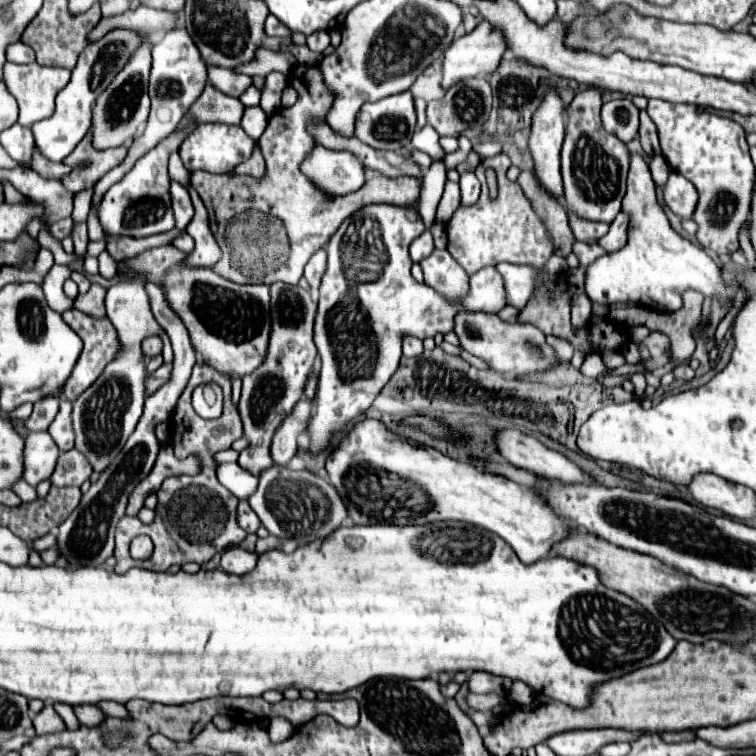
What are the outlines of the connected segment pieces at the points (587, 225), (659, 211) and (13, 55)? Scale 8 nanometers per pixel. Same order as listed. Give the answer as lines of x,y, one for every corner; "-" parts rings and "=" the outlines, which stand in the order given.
569,216
569,222
571,222
571,230
573,230
575,238
581,240
581,242
587,242
587,244
597,242
609,230
609,224
587,222
587,220
581,220
581,218
575,218
575,216
=
633,154
627,178
627,194
623,198
621,212
629,216
627,244
615,254
601,256
589,270
585,278
587,296
599,304
619,304
635,302
639,306
673,312
679,310
683,290
699,290
705,296
735,296
733,288
727,288
721,270
711,260
711,256
695,246
693,242
681,238
669,224
661,204
657,202
655,182
651,178
647,162
=
15,42
7,48
7,60
15,64
29,64
33,62
33,50
23,42

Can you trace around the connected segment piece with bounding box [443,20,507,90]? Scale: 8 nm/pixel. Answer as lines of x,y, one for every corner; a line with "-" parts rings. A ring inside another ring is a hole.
483,20
473,32
469,32
461,38
455,38
451,48
445,52
445,58
443,58
443,72
445,72
443,90
447,90
453,82
461,80
461,78
475,78
479,74
495,72
495,68
499,66
505,52
507,52
507,40
505,40
503,32

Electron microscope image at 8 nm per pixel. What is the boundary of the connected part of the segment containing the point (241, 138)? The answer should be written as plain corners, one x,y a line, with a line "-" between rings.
201,124
189,138
185,138
185,142
179,148
179,154
187,170
207,170
207,172
223,174
223,172
233,172
237,164
245,162
251,156
253,144
255,142
243,132
241,126

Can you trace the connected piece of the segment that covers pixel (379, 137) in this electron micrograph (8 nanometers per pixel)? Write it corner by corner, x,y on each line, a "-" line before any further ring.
409,90
381,98
377,102
365,102
363,110
357,114
355,120
355,138
361,142
377,148
377,150
401,150
409,146
411,136
415,132
415,108
413,108
413,96

